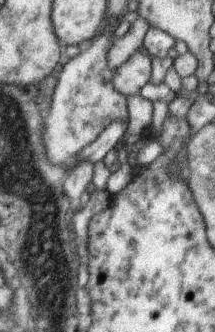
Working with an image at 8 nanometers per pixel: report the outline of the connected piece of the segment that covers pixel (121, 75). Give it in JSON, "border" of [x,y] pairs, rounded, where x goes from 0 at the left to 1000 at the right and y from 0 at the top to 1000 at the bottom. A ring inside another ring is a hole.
{"border":[[[637,154],[530,211],[521,250],[530,268],[586,292],[642,283],[642,274],[698,247],[707,184],[670,154]]]}

